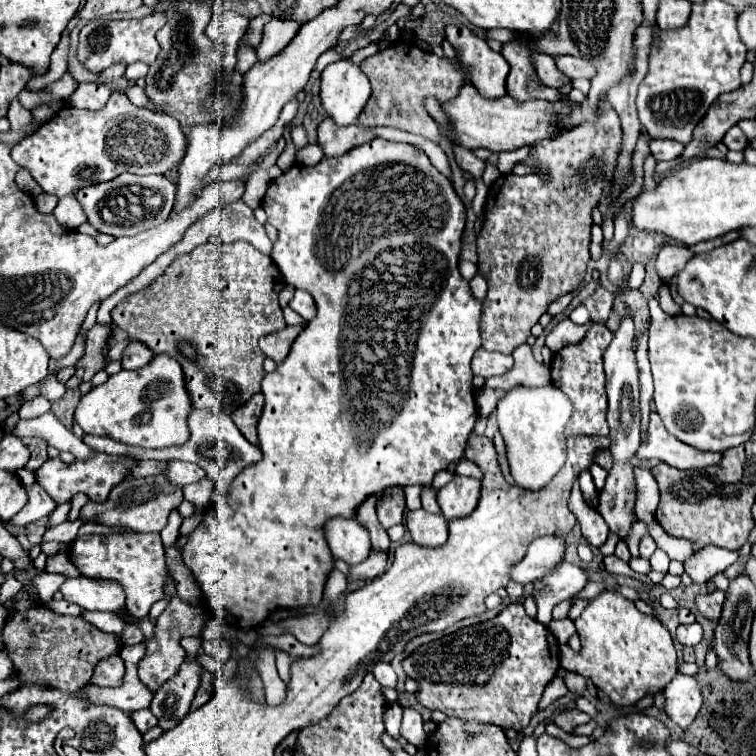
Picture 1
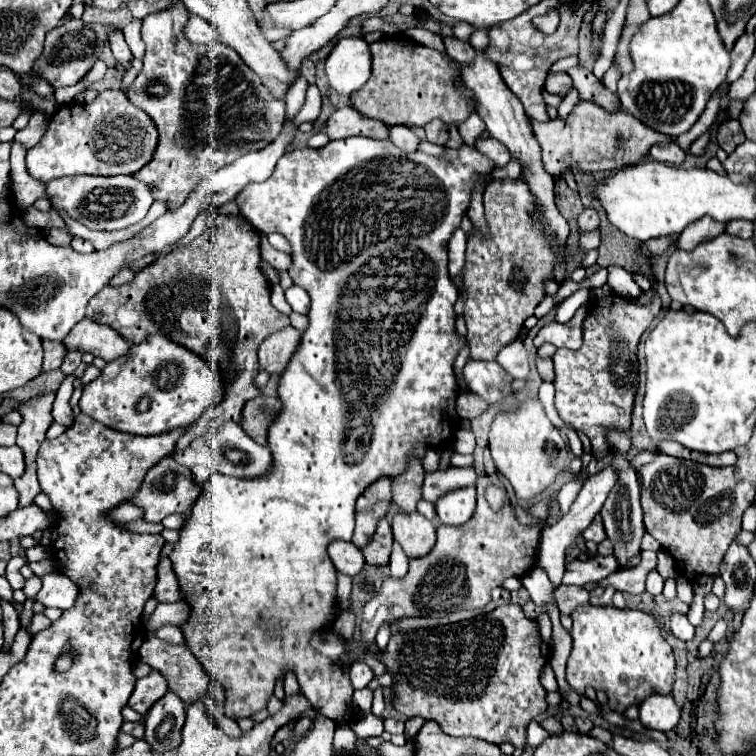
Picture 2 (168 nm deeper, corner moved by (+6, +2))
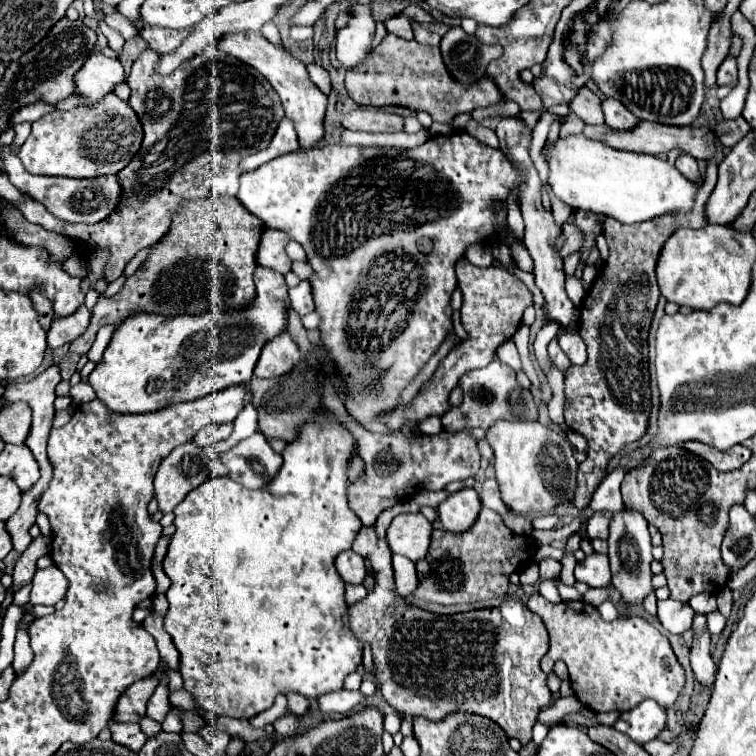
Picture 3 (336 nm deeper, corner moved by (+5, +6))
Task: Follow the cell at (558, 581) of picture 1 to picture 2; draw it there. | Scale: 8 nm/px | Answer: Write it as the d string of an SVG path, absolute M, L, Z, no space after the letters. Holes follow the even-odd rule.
M596 555L588 561L574 559L572 563L566 565L566 573L564 573L562 583L564 585L584 585L584 583L600 581L614 571L618 571L618 559L614 555L608 555L608 557Z

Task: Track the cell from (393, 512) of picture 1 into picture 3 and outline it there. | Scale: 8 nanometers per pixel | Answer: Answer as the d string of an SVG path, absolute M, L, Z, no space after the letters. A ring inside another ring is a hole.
M363 527L359 531L359 535L355 537L353 541L353 551L359 553L363 559L369 559L373 571L375 571L375 589L359 603L351 605L349 607L349 625L351 625L351 631L355 631L355 637L359 637L361 643L369 643L371 649L373 649L373 673L379 681L379 685L383 685L383 697L387 699L387 703L391 707L395 707L401 715L421 715L421 717L427 717L431 721L437 721L437 719L443 719L445 715L453 713L453 711L471 711L471 713L479 713L479 715L485 715L485 717L491 717L495 723L499 723L505 733L509 737L517 737L521 741L521 745L527 745L531 741L531 729L537 721L537 715L541 711L541 707L545 705L551 705L551 691L547 687L547 677L545 673L541 671L539 667L539 661L541 657L547 653L549 649L549 635L547 635L547 629L541 621L539 615L535 615L533 611L529 611L527 605L523 605L521 601L505 601L503 605L499 607L493 607L493 609L477 609L477 611L467 611L467 613L455 613L455 615L435 615L431 611L425 611L417 605L409 605L403 601L403 597L399 597L395 593L395 583L393 583L393 567L391 567L391 551L389 551L389 545L385 539L377 539L375 537L375 529L373 527Z

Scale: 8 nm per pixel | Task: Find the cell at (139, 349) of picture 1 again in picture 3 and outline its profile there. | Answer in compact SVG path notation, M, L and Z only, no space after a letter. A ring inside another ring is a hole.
M81 305L69 317L53 317L51 327L47 331L47 345L51 349L55 349L55 347L61 347L61 345L71 343L73 339L81 337L81 333L89 325L89 319L91 319L91 315L85 305Z

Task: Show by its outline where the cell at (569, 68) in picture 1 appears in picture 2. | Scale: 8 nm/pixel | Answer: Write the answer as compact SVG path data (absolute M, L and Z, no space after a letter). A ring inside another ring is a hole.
M576 65L568 71L568 75L572 77L574 87L578 89L582 99L594 101L594 103L602 105L604 109L618 111L618 99L594 77L594 73L590 69L586 69L584 65Z

